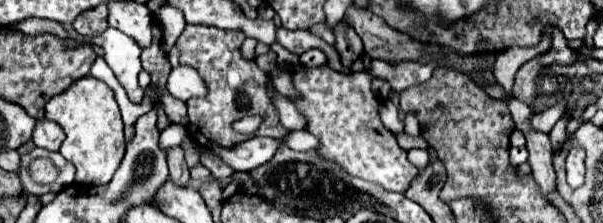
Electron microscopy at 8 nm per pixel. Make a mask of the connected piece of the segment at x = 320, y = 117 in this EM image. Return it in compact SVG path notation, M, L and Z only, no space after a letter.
M328 64L296 70L292 74L292 84L294 84L294 90L298 92L298 96L292 98L292 102L298 108L298 112L306 118L306 130L320 140L318 148L314 150L320 158L338 164L350 176L358 176L362 180L380 184L384 190L408 190L412 180L418 176L418 170L408 160L408 156L406 156L408 152L398 146L396 134L382 124L380 112L378 112L380 98L372 92L372 80L374 80L374 76L340 74L340 72L332 70Z

